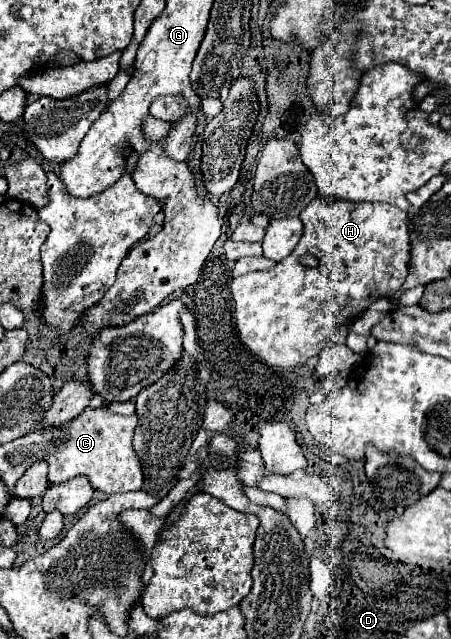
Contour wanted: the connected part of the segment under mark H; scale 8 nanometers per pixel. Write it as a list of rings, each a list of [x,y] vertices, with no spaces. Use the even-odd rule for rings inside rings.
[[[315,198],[307,204],[307,208],[303,208],[299,218],[303,220],[305,230],[299,244],[287,258],[269,270],[249,272],[233,278],[229,283],[235,302],[235,326],[241,342],[251,350],[251,354],[277,368],[295,368],[305,364],[311,356],[317,356],[329,344],[329,334],[335,328],[365,312],[379,298],[393,298],[393,294],[401,290],[407,276],[409,232],[407,214],[403,210],[383,202]],[[303,254],[313,254],[319,260],[319,266],[301,266],[299,258]]]

